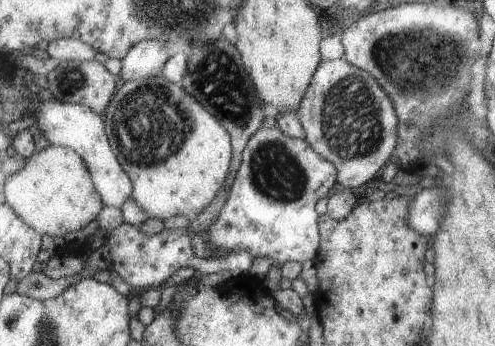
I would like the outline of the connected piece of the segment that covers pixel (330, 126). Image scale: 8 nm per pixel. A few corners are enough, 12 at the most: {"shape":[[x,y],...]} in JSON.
{"shape":[[322,61],[306,141],[364,191],[396,161],[402,121],[370,73]]}

